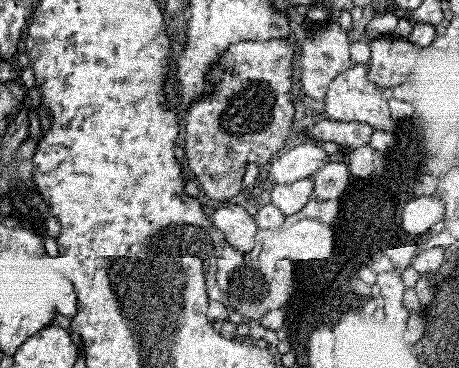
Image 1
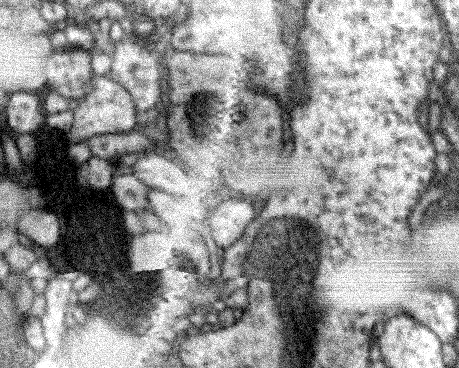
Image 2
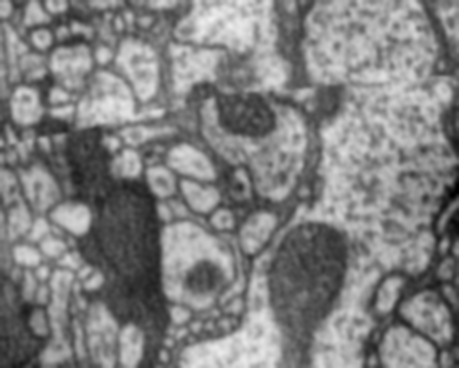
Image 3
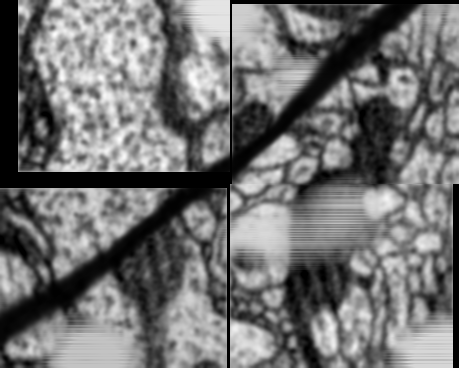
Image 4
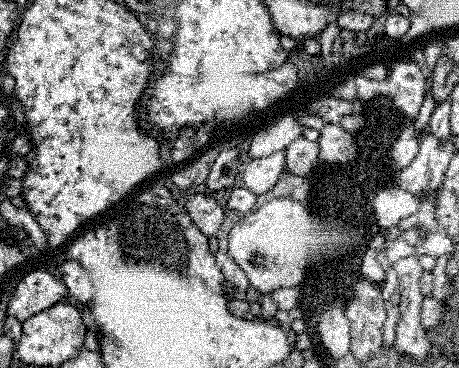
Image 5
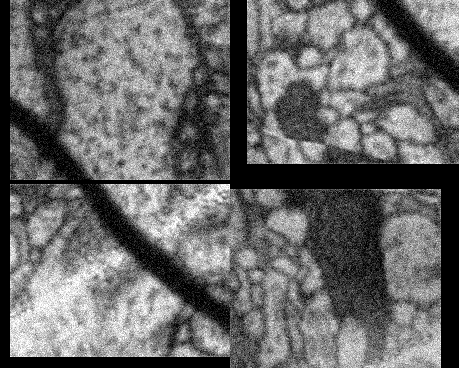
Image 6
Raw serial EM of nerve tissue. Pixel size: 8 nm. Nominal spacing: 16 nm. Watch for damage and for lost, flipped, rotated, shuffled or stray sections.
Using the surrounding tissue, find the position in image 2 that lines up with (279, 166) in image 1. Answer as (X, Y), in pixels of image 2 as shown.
(186, 179)

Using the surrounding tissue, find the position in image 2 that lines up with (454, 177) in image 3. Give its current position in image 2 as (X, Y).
(428, 169)

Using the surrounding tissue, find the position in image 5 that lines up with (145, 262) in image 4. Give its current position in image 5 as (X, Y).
(153, 257)

